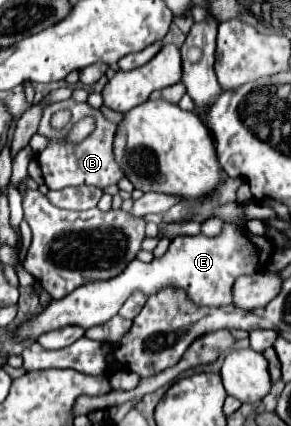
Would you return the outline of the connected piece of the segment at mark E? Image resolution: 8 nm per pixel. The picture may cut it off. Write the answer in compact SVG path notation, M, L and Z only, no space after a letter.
M225 226L225 232L217 238L207 238L203 234L197 236L177 236L171 240L169 250L153 258L153 262L143 264L141 260L131 260L127 268L109 280L101 282L89 282L85 286L79 286L71 294L67 294L63 300L51 300L49 306L33 316L29 322L25 322L17 330L17 340L27 340L27 338L37 338L43 332L49 332L51 328L61 328L67 324L79 324L83 328L99 326L111 320L123 302L133 294L133 292L143 292L143 294L155 294L163 288L175 288L175 290L185 290L187 298L195 306L229 306L231 304L231 284L243 276L243 274L255 274L259 272L267 260L271 258L271 242L261 236L253 236L253 242L249 238L249 232L245 228L235 228L235 226Z

